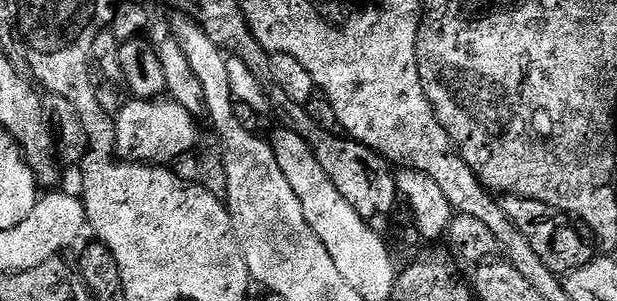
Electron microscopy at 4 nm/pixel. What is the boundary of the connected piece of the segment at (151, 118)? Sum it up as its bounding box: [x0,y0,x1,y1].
[115,98,201,166]

